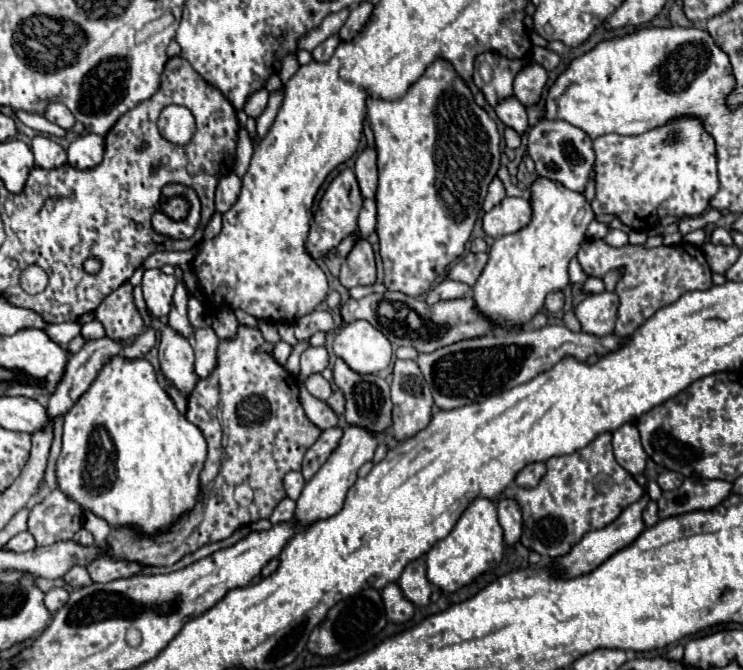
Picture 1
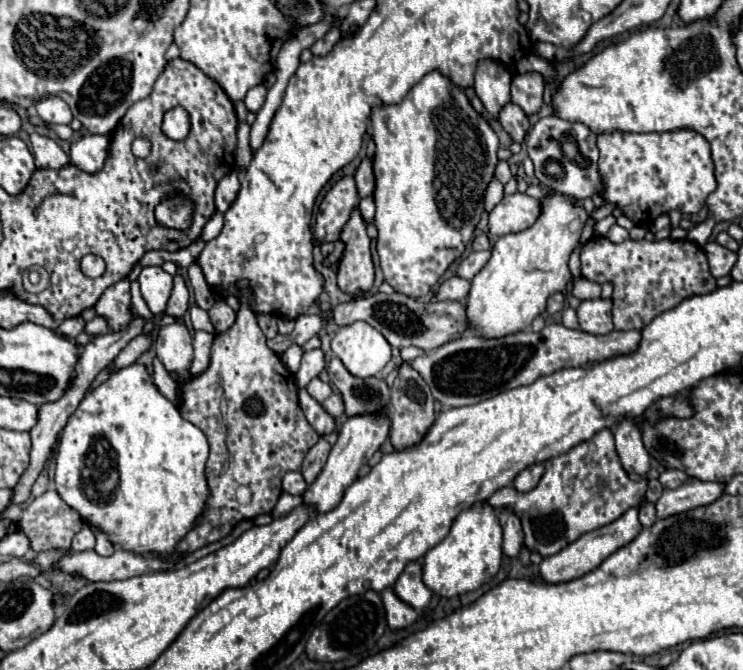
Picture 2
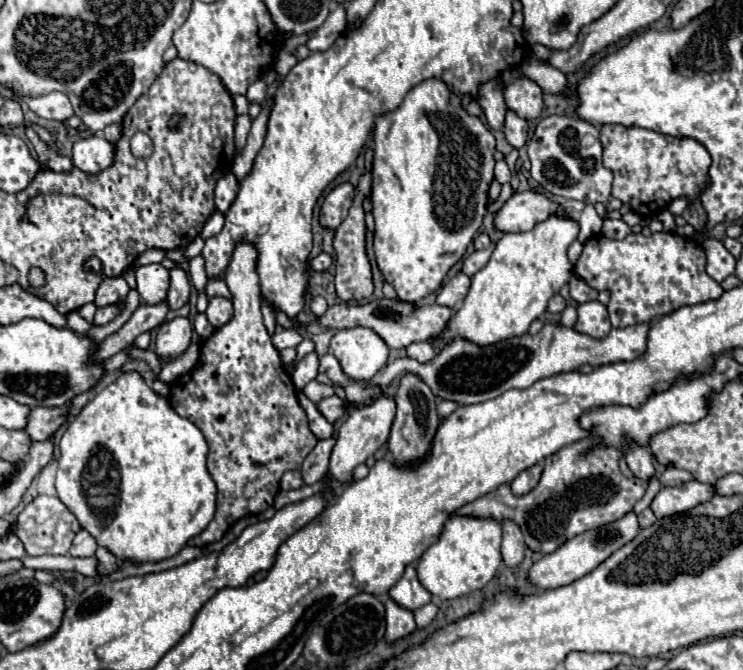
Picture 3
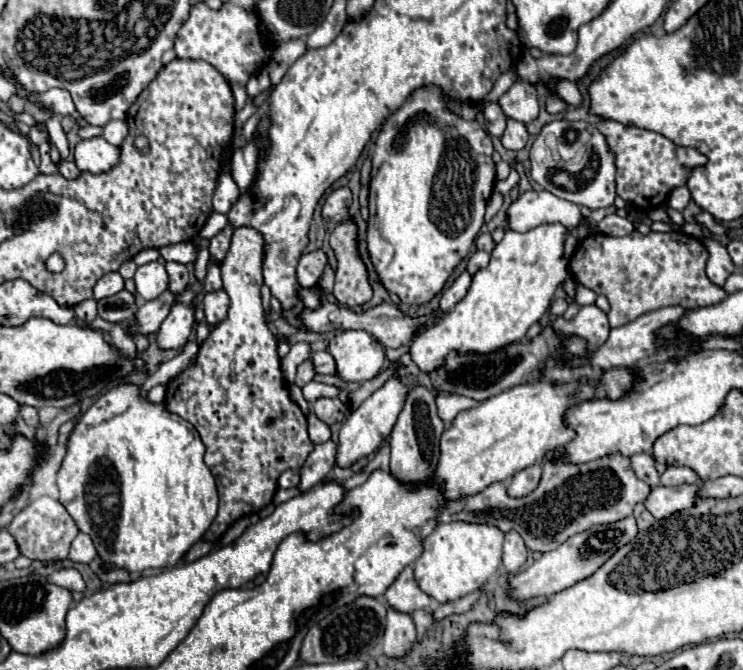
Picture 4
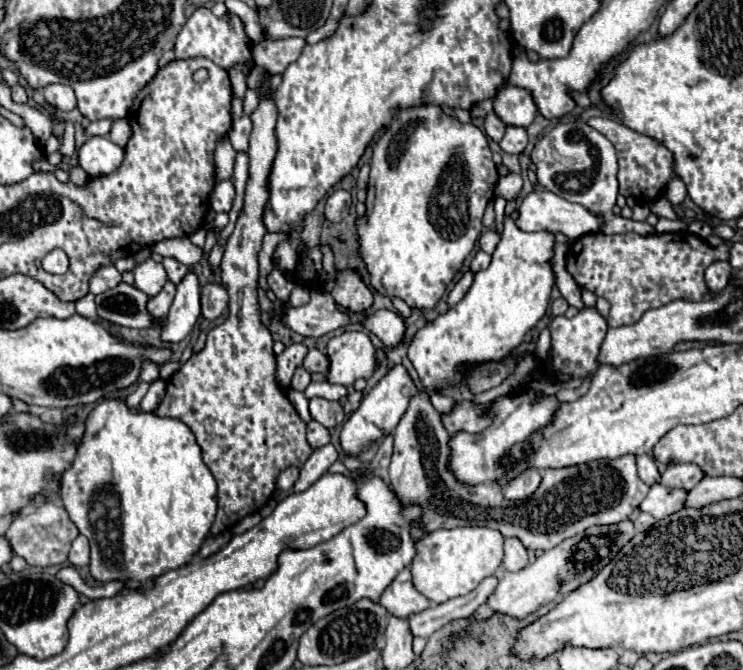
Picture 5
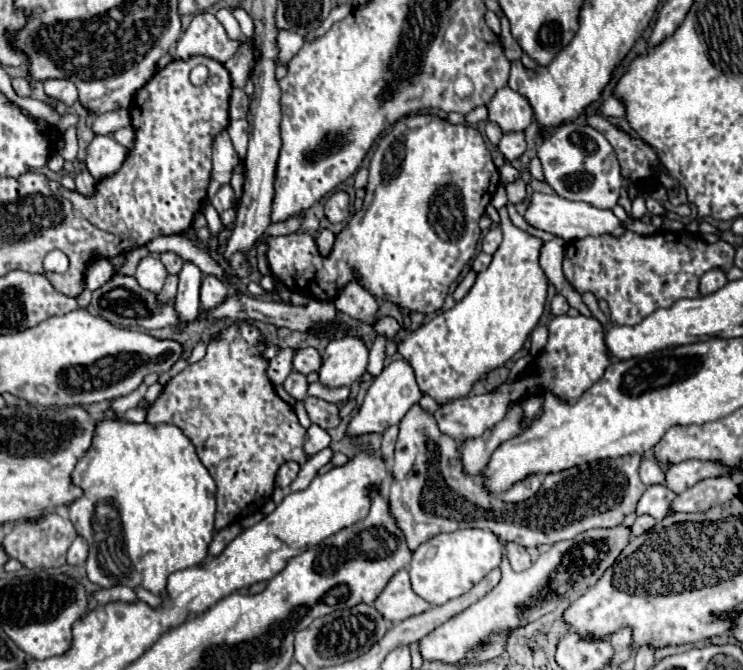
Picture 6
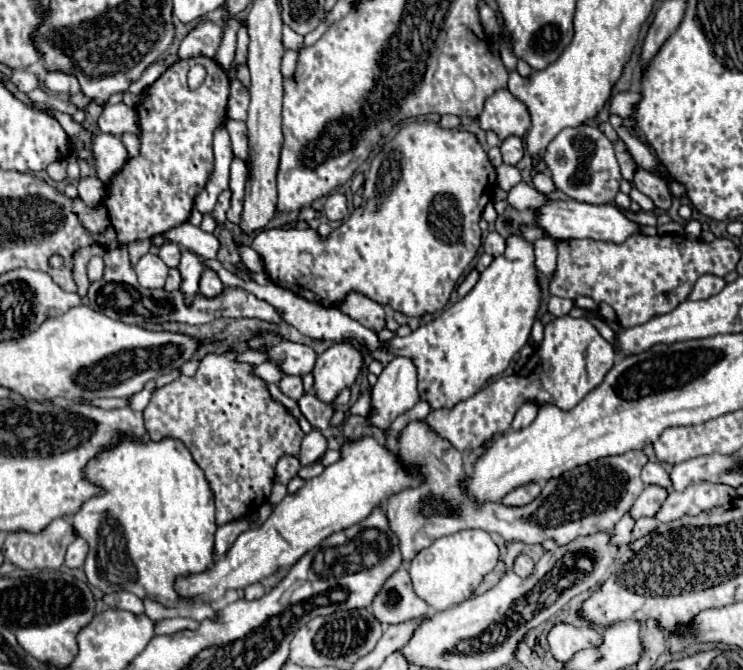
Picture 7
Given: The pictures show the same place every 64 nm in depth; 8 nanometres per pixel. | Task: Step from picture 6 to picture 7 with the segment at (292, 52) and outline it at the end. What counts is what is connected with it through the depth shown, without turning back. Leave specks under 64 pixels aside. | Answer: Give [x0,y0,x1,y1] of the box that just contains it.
[282,26,304,50]

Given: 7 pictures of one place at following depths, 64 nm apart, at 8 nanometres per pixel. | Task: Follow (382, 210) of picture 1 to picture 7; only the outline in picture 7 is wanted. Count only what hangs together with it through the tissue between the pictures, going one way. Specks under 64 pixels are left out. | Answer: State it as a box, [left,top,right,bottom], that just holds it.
[252,122,496,316]

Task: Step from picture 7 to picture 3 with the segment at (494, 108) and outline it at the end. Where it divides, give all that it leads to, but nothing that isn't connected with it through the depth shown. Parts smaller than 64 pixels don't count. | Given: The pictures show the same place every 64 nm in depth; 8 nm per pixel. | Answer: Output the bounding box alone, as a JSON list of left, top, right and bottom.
[504,76,542,120]

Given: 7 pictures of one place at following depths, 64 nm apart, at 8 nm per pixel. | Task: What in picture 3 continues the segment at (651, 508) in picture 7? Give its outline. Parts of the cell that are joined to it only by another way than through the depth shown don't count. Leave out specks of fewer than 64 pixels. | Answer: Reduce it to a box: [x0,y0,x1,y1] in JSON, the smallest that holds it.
[652,480,716,518]

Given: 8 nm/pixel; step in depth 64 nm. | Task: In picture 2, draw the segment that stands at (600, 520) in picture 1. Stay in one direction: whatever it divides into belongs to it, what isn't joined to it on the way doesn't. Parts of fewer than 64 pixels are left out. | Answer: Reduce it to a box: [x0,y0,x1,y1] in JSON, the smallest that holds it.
[486,430,646,558]

